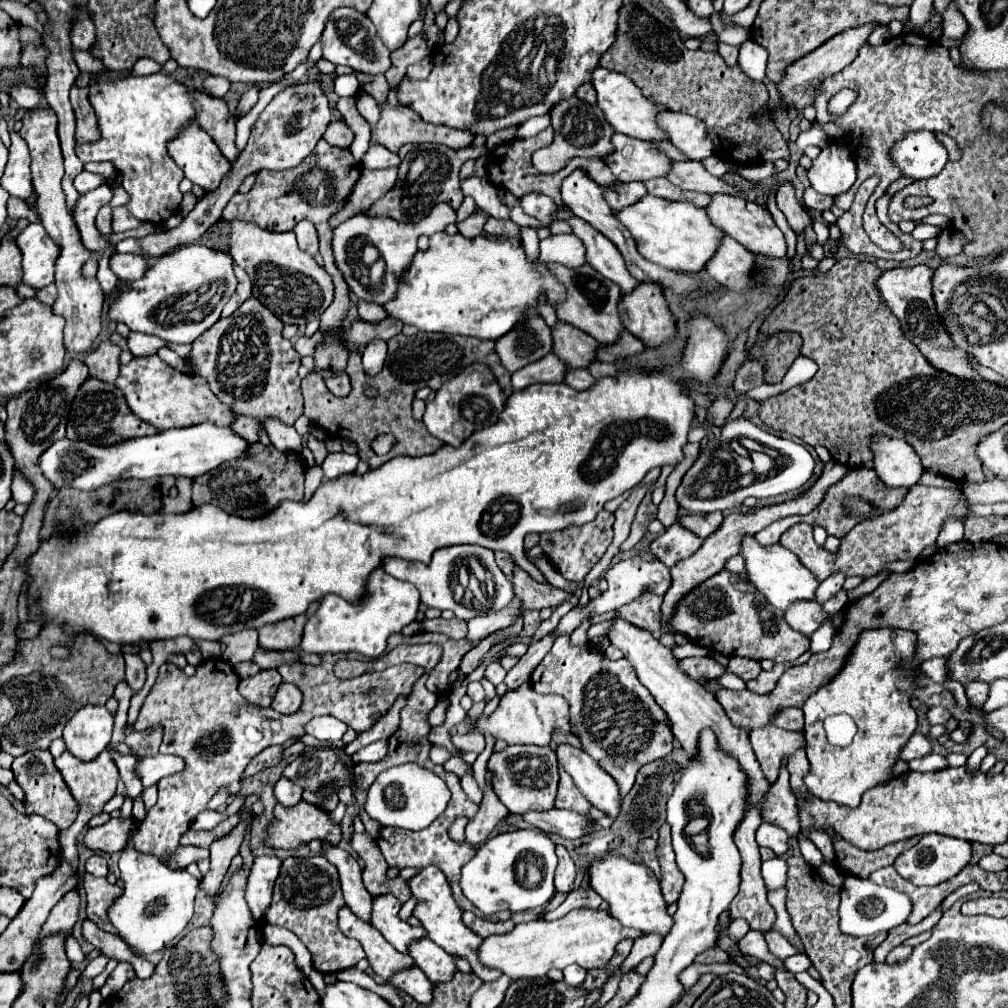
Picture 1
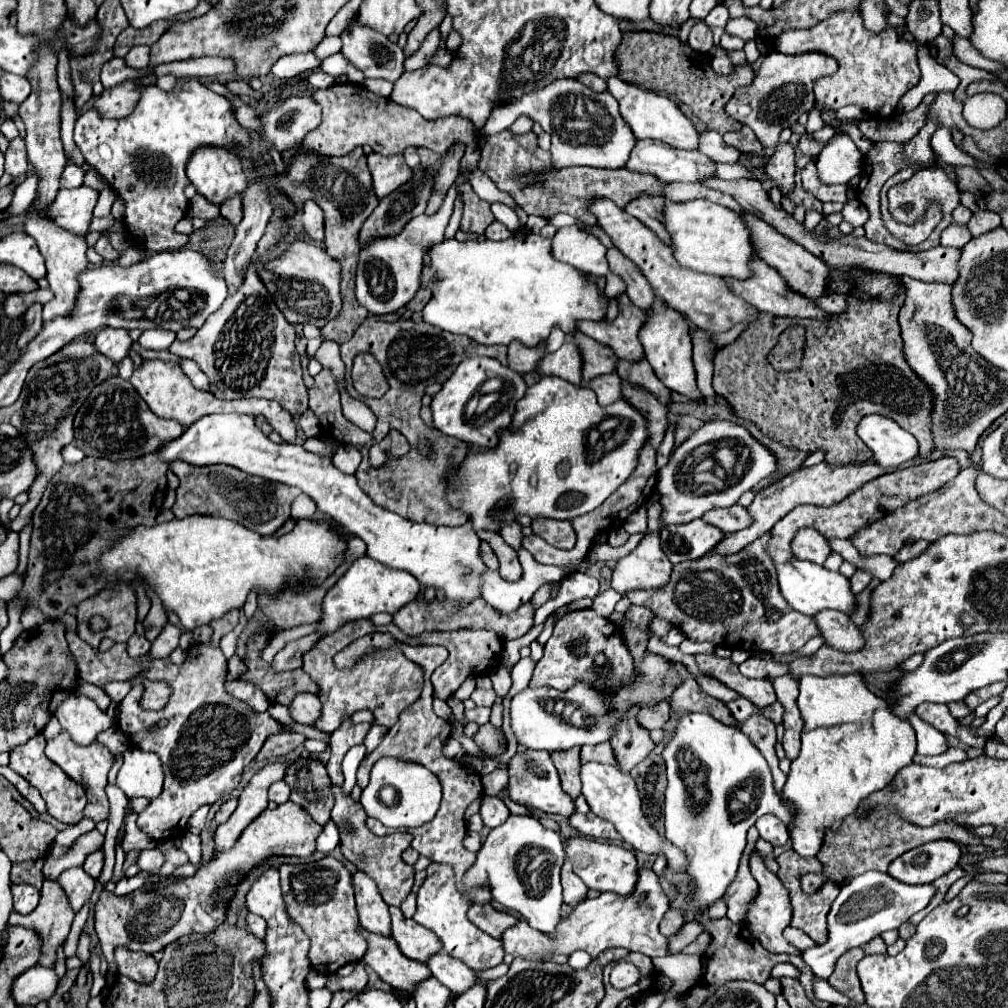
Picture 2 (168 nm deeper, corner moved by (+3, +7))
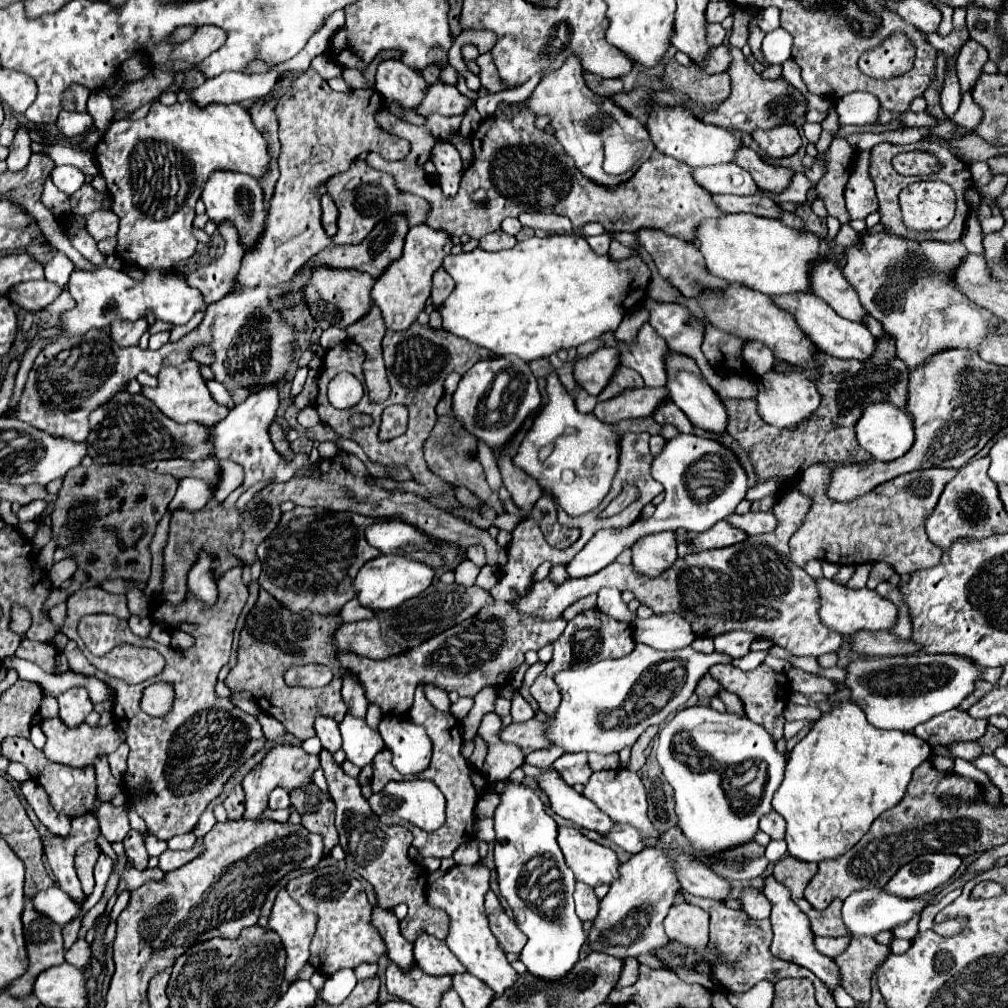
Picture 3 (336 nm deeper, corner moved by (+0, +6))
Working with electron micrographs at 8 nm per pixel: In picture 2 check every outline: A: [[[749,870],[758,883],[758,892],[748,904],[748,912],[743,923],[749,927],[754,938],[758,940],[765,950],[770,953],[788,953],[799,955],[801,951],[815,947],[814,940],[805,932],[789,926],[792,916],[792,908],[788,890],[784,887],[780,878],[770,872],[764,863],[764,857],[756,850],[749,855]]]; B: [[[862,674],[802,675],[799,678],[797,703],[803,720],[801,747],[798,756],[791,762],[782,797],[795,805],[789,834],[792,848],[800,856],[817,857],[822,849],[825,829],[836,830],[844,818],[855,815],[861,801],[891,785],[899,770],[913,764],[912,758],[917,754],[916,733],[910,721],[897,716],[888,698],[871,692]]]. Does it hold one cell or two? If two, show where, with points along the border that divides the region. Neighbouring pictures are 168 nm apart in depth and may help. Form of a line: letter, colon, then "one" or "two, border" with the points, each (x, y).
A: two, border (788, 926), (781, 932), (782, 936), (800, 951)
B: one

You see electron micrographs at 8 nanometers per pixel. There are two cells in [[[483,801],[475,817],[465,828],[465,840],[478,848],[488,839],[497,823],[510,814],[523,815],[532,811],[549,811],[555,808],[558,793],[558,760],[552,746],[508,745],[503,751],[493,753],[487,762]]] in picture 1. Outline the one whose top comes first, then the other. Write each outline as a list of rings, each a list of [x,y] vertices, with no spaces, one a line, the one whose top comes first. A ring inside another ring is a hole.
[[[508,745],[503,751],[493,753],[487,762],[494,774],[493,787],[502,805],[510,814],[523,815],[532,811],[549,811],[555,808],[558,793],[558,760],[552,746]]]
[[[488,770],[485,775],[485,790],[483,801],[475,817],[470,818],[465,828],[465,840],[471,846],[478,848],[488,839],[497,823],[510,815],[510,811],[498,801],[493,787],[494,774]]]

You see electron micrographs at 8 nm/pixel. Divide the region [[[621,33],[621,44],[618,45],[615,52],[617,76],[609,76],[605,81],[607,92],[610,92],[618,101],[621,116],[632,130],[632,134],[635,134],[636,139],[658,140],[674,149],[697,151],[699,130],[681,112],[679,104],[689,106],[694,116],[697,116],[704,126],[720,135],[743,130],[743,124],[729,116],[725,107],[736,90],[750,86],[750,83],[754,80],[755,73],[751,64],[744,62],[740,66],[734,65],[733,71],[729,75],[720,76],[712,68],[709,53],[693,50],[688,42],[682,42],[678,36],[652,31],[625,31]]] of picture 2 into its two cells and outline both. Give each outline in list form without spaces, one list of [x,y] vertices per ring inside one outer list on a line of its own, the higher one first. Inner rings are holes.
[[[652,31],[621,33],[621,44],[615,52],[617,78],[650,92],[668,96],[678,104],[686,104],[704,126],[720,135],[743,130],[743,124],[729,116],[725,107],[736,90],[750,86],[754,80],[755,73],[751,64],[744,62],[740,66],[734,65],[729,75],[720,76],[712,68],[709,53],[693,50],[688,42],[682,42],[678,36]]]
[[[609,76],[605,81],[607,92],[610,92],[618,101],[621,116],[632,130],[632,134],[635,134],[636,139],[658,140],[674,149],[697,151],[699,130],[681,112],[678,103],[672,101],[668,96],[623,82],[617,76]]]

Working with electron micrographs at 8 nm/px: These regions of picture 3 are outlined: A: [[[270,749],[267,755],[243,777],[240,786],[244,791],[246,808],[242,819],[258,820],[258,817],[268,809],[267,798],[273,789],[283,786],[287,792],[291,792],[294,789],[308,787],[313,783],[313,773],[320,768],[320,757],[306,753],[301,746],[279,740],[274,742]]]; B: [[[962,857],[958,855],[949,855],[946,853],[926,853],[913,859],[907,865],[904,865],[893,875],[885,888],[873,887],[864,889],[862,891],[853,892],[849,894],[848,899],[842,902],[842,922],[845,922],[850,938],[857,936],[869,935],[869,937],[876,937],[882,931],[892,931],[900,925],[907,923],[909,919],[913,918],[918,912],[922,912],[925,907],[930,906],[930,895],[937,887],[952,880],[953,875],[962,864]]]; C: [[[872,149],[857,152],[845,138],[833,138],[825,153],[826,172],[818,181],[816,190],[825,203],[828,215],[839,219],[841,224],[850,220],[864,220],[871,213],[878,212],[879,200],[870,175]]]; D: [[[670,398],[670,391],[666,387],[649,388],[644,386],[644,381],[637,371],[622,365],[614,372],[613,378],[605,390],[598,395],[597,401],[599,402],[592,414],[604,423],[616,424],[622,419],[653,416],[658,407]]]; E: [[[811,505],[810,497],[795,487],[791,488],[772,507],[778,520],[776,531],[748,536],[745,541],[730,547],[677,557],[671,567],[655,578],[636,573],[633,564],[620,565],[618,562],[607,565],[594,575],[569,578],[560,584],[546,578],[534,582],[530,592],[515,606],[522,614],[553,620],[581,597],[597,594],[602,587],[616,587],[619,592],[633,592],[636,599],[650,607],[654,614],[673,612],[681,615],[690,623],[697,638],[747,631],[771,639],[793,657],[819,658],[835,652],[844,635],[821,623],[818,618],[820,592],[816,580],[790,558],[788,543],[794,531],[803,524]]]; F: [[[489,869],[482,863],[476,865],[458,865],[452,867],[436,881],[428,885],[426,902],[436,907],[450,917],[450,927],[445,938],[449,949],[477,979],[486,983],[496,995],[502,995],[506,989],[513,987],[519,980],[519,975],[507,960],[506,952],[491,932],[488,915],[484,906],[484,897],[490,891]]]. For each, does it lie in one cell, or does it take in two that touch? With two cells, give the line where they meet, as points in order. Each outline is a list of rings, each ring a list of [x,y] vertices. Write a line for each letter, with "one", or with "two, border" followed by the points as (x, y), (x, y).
A: one
B: two, border (884, 888), (885, 891), (902, 898), (914, 898), (926, 893), (928, 894)
C: two, border (857, 152), (843, 191), (845, 207), (850, 219)
D: two, border (643, 386), (627, 387), (619, 394), (599, 402)
E: one
F: one

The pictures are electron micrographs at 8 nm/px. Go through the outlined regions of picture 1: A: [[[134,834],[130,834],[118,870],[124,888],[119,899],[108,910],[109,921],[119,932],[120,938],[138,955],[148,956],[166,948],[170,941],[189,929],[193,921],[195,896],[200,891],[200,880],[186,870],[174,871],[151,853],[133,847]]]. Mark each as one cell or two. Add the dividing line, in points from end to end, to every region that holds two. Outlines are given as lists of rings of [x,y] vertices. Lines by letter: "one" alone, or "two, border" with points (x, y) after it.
A: one

